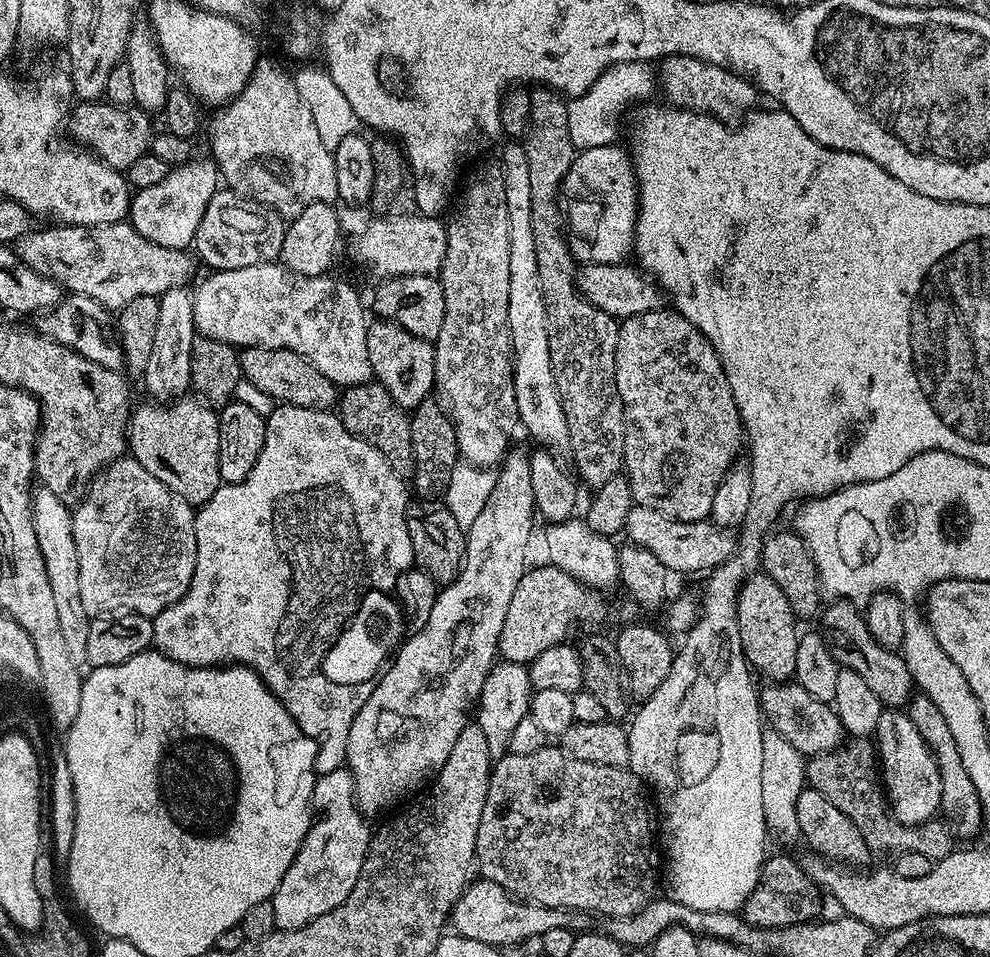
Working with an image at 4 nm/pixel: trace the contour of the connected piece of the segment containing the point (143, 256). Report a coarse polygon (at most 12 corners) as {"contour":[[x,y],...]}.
{"contour":[[128,222],[40,227],[14,251],[109,310],[187,285],[193,257]]}

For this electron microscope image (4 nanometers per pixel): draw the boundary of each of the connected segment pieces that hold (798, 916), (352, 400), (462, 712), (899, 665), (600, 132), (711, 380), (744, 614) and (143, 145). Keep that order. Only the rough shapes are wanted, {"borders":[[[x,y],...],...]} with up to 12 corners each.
{"borders":[[[769,855],[743,906],[755,928],[821,915],[799,859]],[[377,382],[339,393],[344,428],[411,477],[410,416]],[[513,447],[464,564],[350,726],[365,814],[419,793],[470,723],[524,577]],[[848,600],[823,609],[822,635],[888,710],[907,705],[914,674],[874,642]],[[647,63],[611,64],[567,101],[578,150],[613,143],[631,104],[658,88]],[[619,321],[632,499],[709,519],[746,440],[714,346]],[[762,570],[736,599],[748,667],[796,675],[798,621]],[[85,100],[66,132],[111,168],[149,155],[149,113]]]}

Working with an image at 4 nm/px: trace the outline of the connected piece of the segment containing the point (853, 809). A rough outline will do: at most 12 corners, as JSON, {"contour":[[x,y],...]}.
{"contour":[[871,739],[811,757],[815,788],[873,853],[935,862],[954,851],[943,819],[892,817]]}

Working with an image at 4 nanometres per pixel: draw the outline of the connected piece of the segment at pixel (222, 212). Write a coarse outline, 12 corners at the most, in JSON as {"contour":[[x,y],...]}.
{"contour":[[217,190],[194,252],[209,269],[270,264],[285,217]]}

